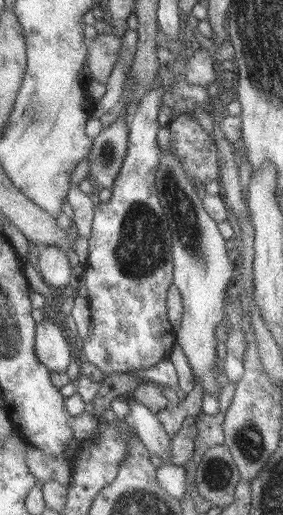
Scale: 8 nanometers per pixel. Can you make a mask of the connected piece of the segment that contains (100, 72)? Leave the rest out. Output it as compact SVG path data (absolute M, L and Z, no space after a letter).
M111 33L97 34L92 39L92 43L87 46L86 67L88 67L89 80L106 84L110 71L119 57L121 47L120 40L115 36Z

